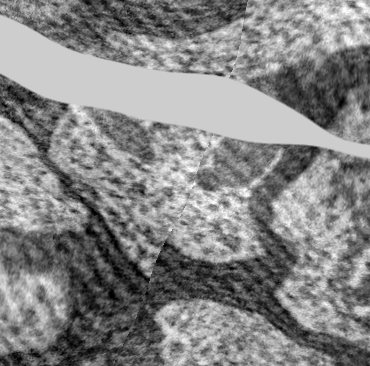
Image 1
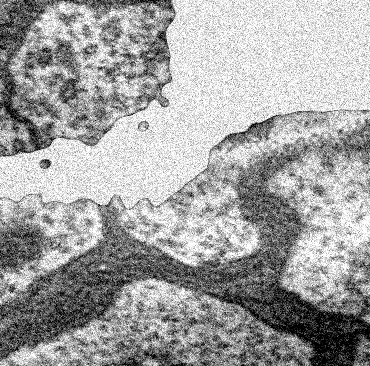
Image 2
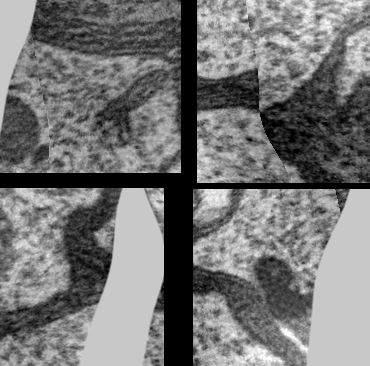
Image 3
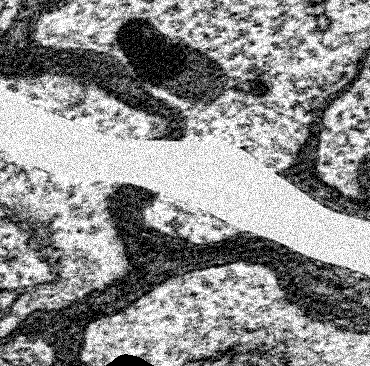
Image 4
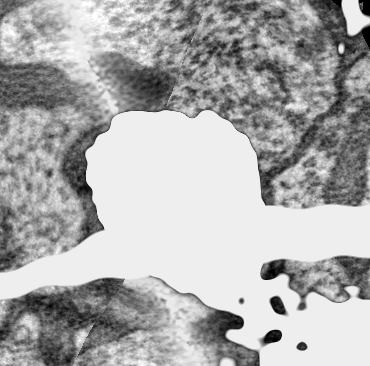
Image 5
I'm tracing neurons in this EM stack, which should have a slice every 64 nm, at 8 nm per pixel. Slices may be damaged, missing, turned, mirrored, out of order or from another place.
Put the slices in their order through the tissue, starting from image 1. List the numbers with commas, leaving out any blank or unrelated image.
1, 3, 4, 2, 5

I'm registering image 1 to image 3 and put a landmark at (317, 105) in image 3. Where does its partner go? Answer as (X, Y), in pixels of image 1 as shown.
(114, 288)

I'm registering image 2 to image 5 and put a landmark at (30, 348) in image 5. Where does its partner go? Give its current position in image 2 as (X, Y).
(358, 359)

